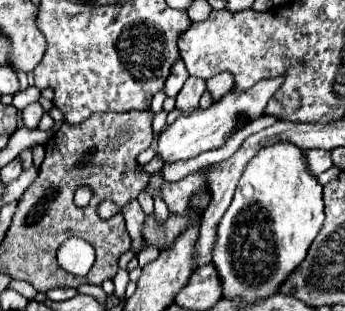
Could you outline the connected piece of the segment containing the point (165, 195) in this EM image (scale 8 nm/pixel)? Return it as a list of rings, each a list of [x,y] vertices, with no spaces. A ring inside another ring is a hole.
[[[192,173],[182,181],[176,183],[164,183],[162,187],[162,199],[166,201],[168,209],[174,213],[184,213],[188,209],[190,197],[198,191],[198,189],[206,189],[208,185],[202,181],[200,173]]]

